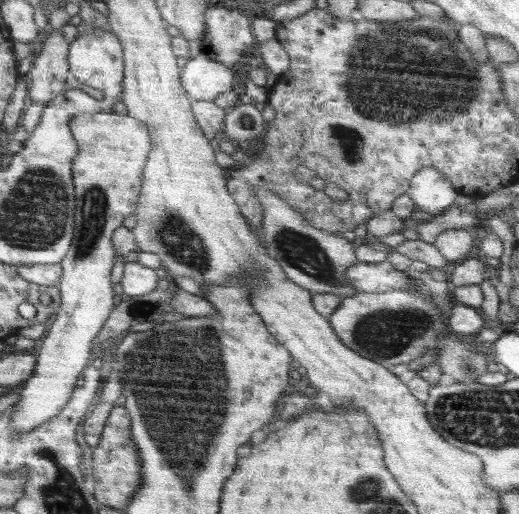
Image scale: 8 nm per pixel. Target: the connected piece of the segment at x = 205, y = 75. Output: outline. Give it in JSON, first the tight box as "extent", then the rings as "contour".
{"extent":[182,54,233,101],"contour":[[[200,54],[189,58],[183,67],[182,83],[192,100],[213,101],[233,88],[233,69]]]}

